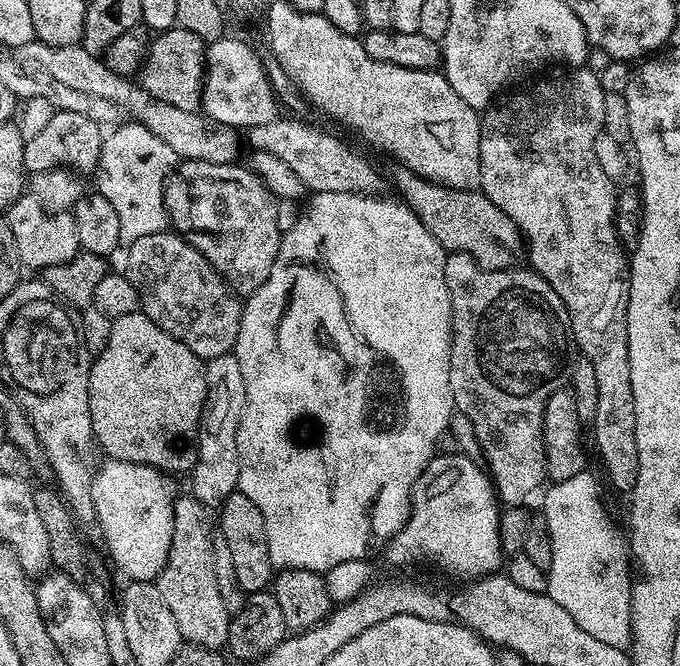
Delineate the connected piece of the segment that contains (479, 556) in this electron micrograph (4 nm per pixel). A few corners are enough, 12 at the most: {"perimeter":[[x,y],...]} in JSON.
{"perimeter":[[433,456],[392,564],[499,573],[502,504],[491,476]]}

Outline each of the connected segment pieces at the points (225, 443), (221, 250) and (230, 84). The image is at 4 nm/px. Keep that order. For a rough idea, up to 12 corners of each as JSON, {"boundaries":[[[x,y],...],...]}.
{"boundaries":[[[232,352],[207,361],[190,492],[205,508],[240,486],[246,406]],[[180,160],[176,235],[237,294],[266,282],[277,197],[239,163]],[[232,34],[206,48],[203,115],[247,130],[277,119],[260,56]]]}

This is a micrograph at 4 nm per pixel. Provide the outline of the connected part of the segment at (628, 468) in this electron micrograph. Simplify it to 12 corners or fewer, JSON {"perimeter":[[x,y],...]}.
{"perimeter":[[591,67],[480,116],[479,191],[594,366],[608,480],[638,478],[629,257]]}

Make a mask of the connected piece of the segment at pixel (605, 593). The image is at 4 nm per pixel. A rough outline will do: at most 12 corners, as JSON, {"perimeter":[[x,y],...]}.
{"perimeter":[[585,470],[542,515],[546,593],[606,646],[632,642],[630,548]]}

